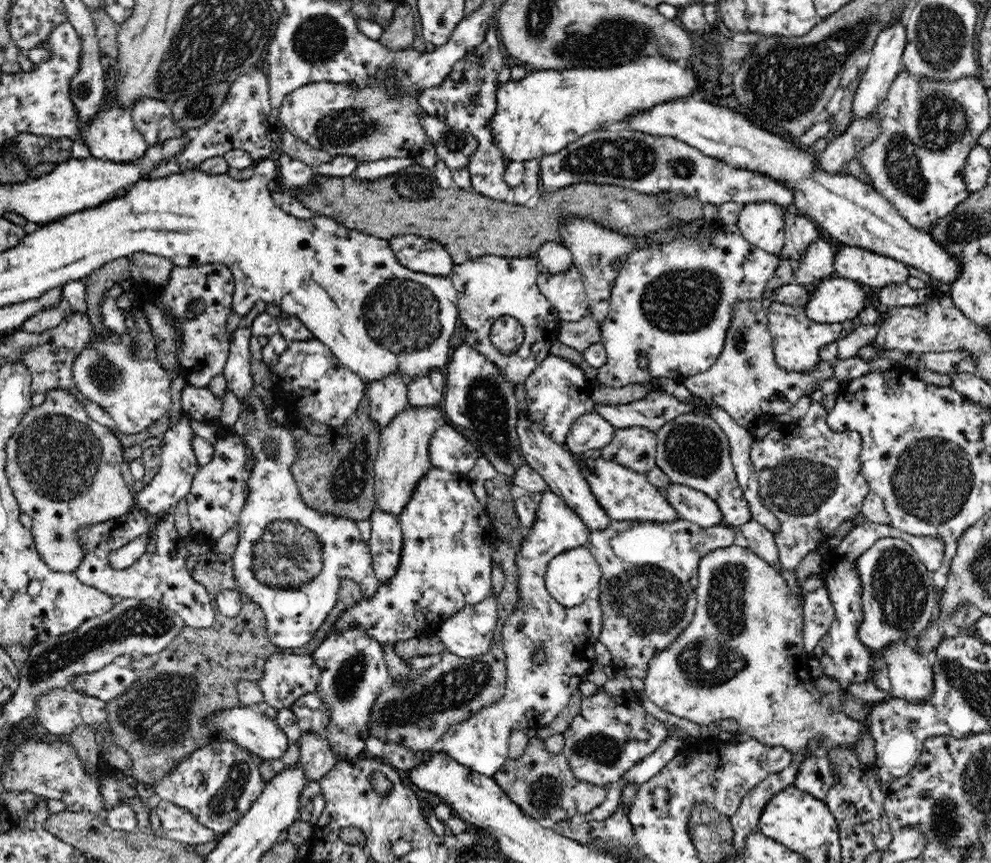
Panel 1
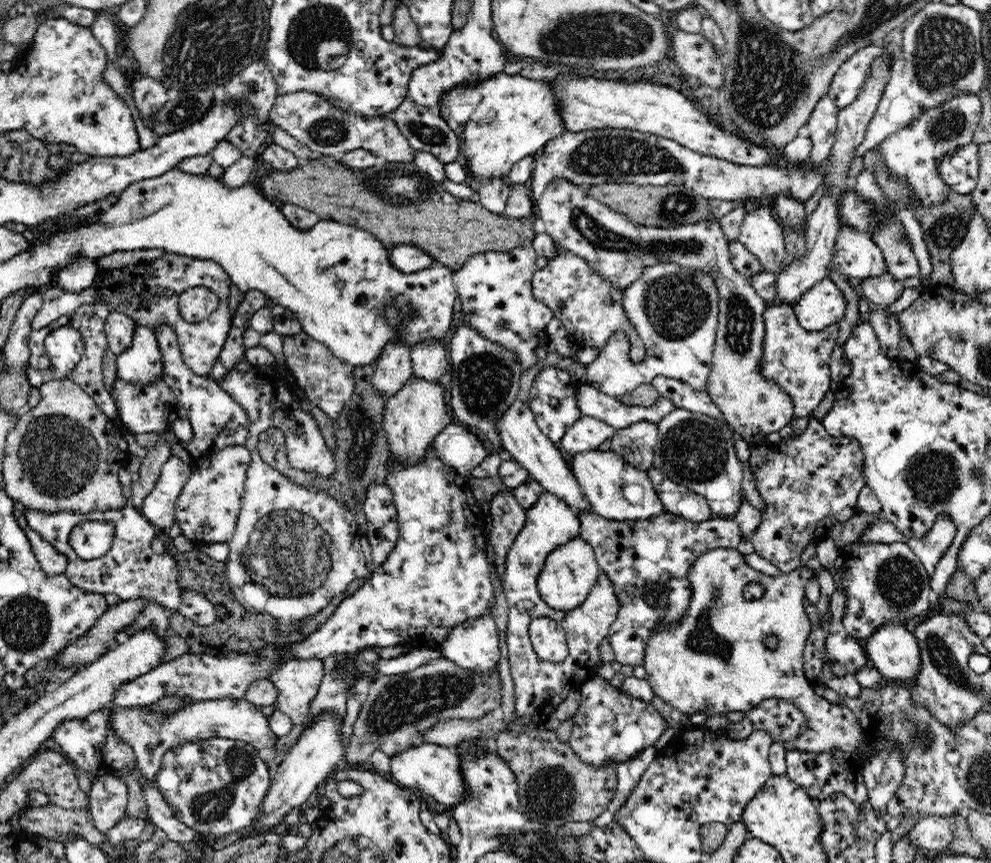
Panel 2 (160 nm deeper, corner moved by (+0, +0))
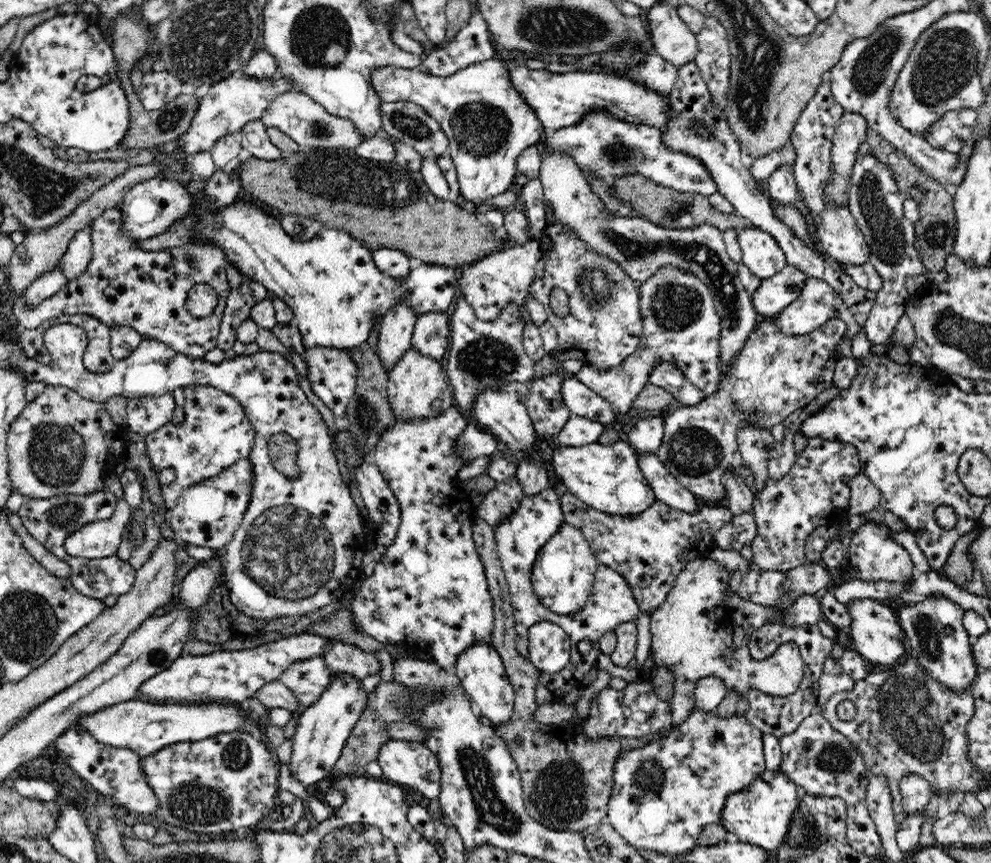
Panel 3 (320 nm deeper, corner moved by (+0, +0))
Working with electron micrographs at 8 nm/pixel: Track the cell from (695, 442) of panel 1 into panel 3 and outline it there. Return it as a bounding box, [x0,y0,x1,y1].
[656,317,847,505]

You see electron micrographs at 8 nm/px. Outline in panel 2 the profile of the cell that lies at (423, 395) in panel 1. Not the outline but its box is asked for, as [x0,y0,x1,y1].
[411,339,448,383]

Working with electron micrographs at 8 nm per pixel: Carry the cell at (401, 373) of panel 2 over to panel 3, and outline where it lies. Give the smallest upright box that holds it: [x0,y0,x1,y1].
[378,301,416,370]

